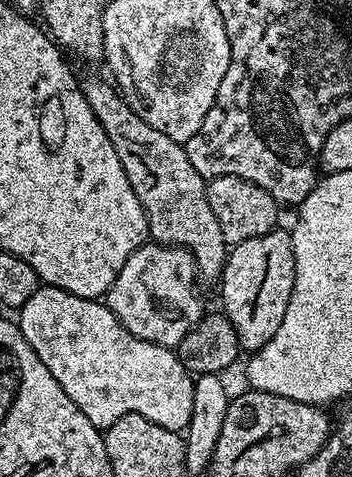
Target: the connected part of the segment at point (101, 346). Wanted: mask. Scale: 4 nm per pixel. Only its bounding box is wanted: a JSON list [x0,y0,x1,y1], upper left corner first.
[19,286,194,432]

